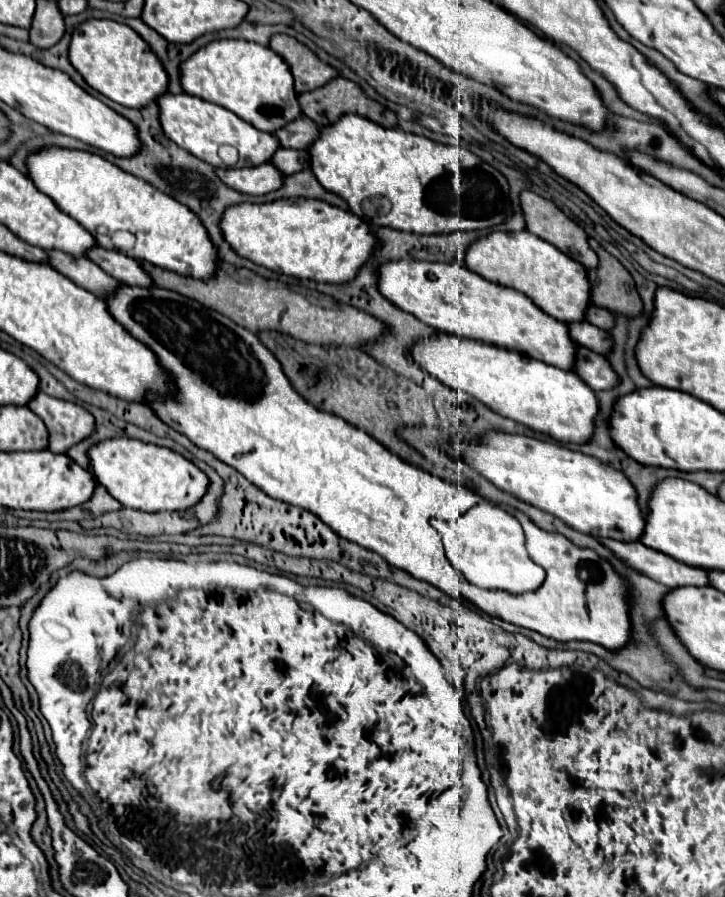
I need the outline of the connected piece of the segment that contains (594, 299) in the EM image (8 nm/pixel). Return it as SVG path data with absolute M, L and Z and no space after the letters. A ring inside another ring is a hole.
M593 240L589 244L599 256L599 266L587 272L591 284L591 304L597 304L615 314L637 316L643 304L635 290L631 274L599 244L595 244Z

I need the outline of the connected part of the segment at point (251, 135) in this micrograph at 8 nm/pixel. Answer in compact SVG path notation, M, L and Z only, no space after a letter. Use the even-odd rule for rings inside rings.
M185 92L183 94L163 94L157 98L157 106L159 106L161 128L163 128L165 136L169 136L169 140L173 140L177 146L185 148L199 160L207 160L207 164L213 164L217 168L221 168L221 166L225 168L225 164L221 162L221 158L217 154L221 144L229 144L229 146L237 148L239 160L235 166L257 166L257 164L269 162L273 152L279 148L277 138L273 134L259 132L251 124L237 118L233 112L229 112L217 104L205 102L201 98L189 96Z

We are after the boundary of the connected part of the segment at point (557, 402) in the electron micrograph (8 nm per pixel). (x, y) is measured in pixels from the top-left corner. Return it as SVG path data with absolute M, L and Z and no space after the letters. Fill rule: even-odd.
M437 334L429 336L429 340L419 340L409 350L409 358L441 384L467 392L499 416L547 434L557 442L583 444L593 434L593 420L599 410L597 396L571 370L553 368L525 354L455 334Z

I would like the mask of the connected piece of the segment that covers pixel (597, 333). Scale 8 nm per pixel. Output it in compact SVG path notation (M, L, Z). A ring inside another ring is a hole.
M585 320L569 324L569 334L573 336L577 346L591 348L591 350L595 350L599 354L607 354L611 350L609 334L605 330L601 330L601 328L597 328L597 326L587 324Z

